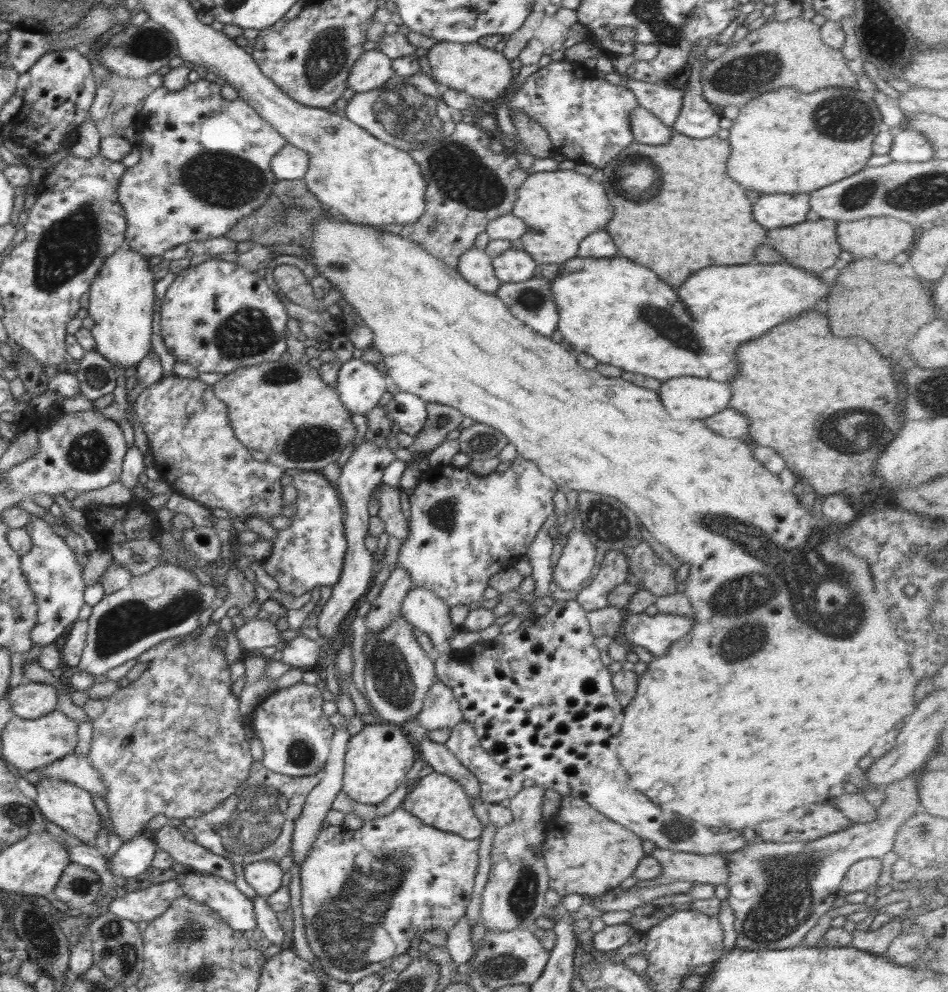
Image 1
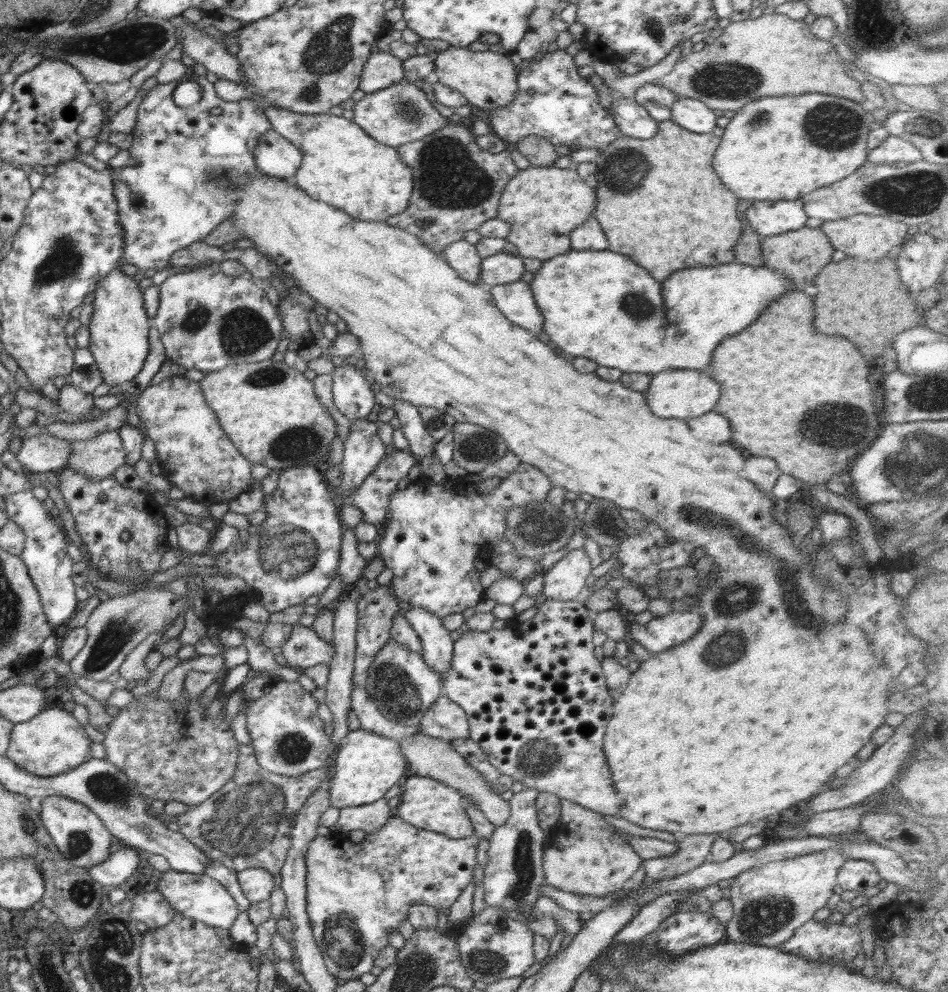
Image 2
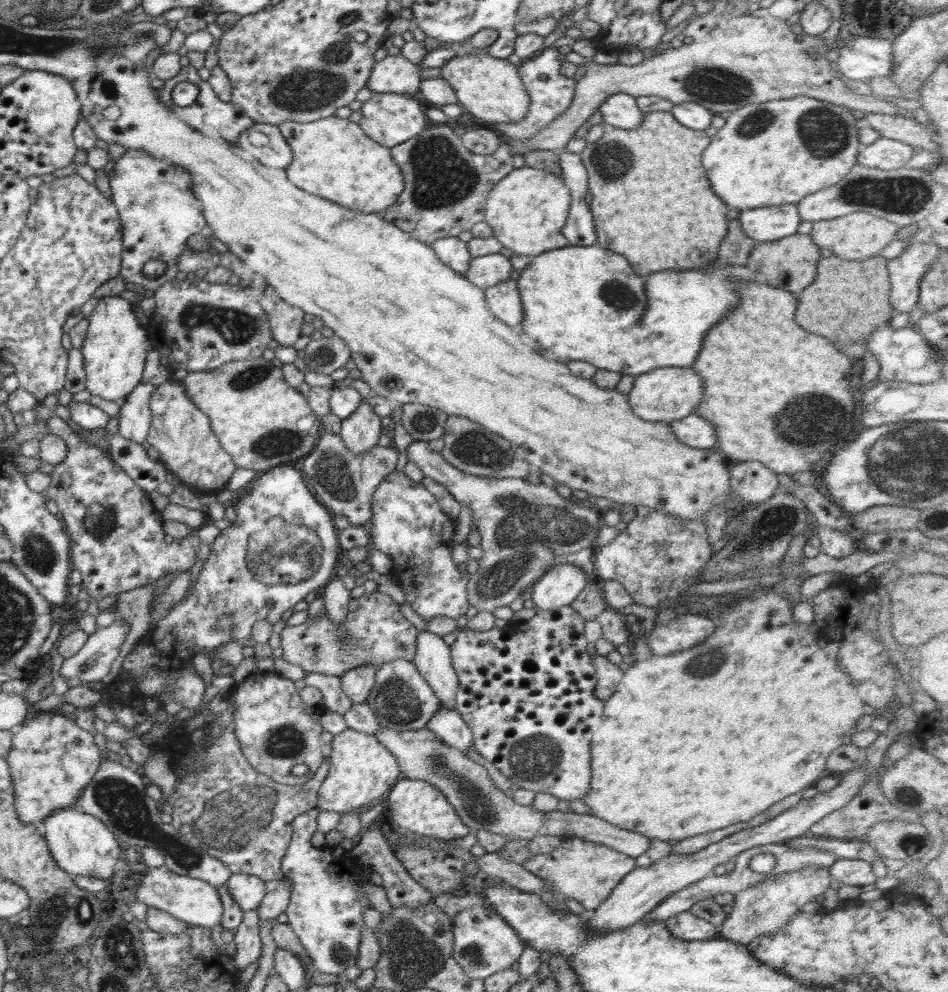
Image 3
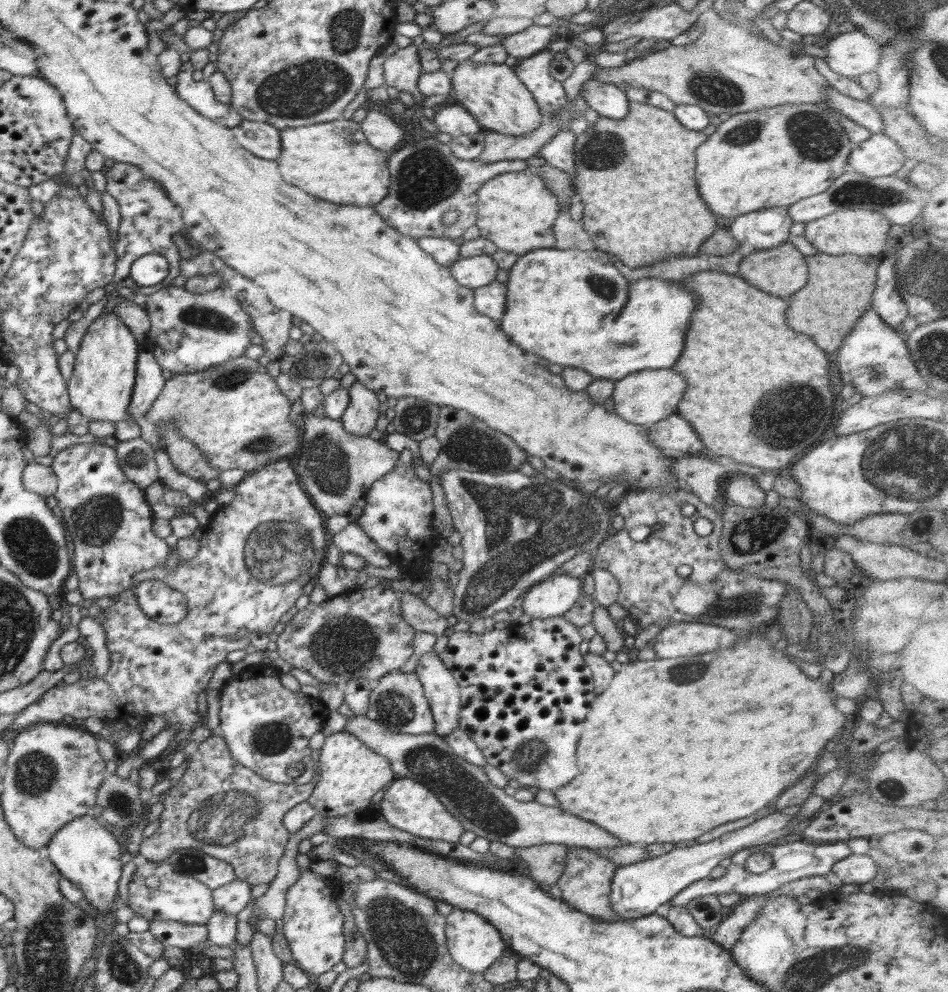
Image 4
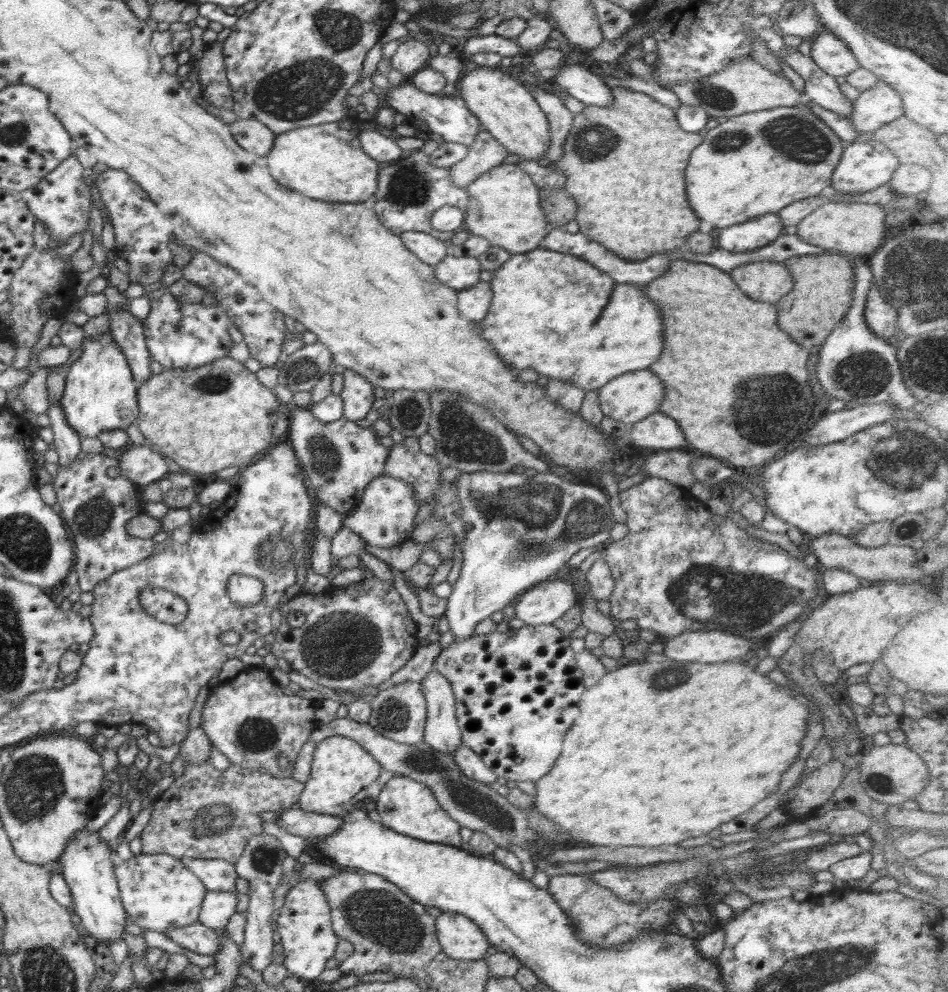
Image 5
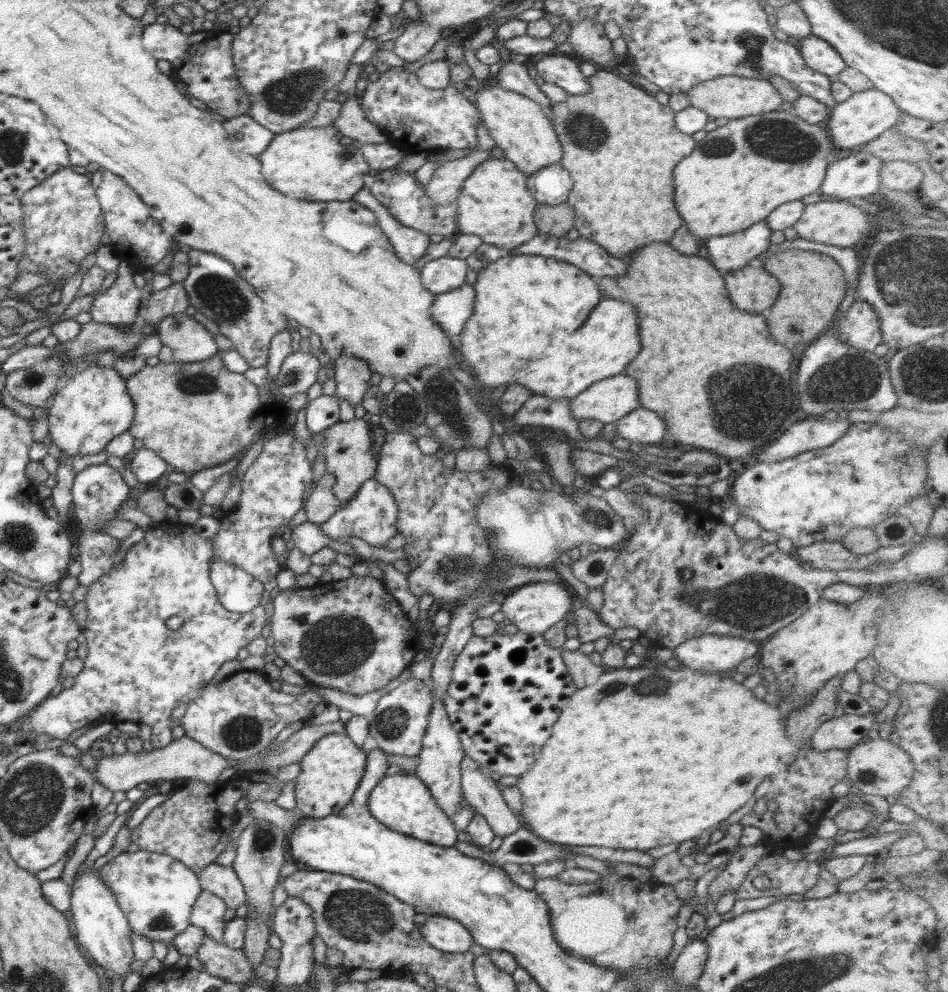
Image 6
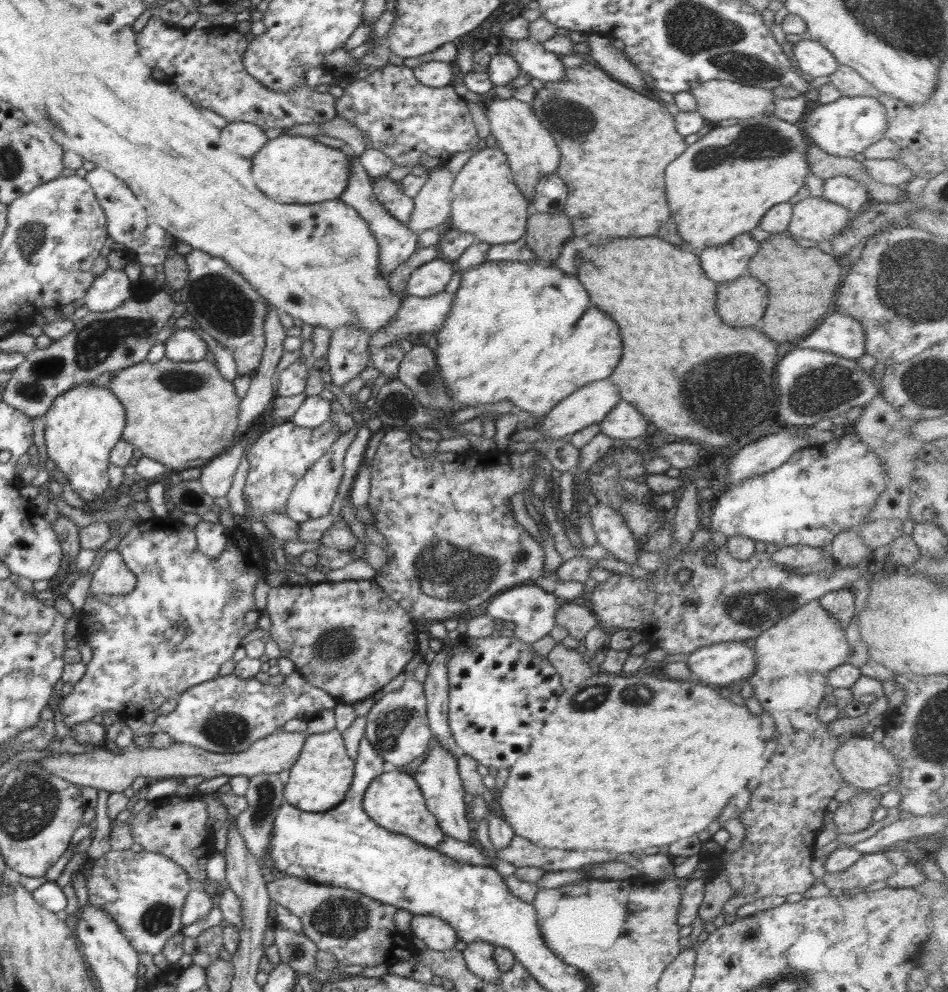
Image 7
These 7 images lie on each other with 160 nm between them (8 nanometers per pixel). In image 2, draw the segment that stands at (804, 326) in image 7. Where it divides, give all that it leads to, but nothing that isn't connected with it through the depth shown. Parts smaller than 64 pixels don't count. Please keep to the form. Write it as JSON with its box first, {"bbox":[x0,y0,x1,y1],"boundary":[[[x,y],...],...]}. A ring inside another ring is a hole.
{"bbox":[813,257,926,356],"boundary":[[[847,257],[841,262],[830,262],[819,272],[815,278],[818,292],[813,296],[814,318],[813,325],[822,334],[840,334],[848,340],[856,342],[856,348],[864,356],[880,356],[886,348],[892,346],[892,340],[898,332],[916,327],[926,304],[916,304],[908,290],[902,286],[894,259],[882,258],[880,260],[864,261],[858,257]]]}

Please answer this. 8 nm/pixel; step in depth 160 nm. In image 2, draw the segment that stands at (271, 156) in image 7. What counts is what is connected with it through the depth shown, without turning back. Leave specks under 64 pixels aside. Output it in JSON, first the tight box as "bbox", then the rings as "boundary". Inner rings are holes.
{"bbox":[265,106,414,222],"boundary":[[[269,106],[265,114],[272,130],[302,152],[302,166],[293,178],[308,196],[363,221],[386,222],[407,209],[414,177],[412,169],[400,161],[396,147],[382,145],[343,116],[304,115],[277,106]]]}

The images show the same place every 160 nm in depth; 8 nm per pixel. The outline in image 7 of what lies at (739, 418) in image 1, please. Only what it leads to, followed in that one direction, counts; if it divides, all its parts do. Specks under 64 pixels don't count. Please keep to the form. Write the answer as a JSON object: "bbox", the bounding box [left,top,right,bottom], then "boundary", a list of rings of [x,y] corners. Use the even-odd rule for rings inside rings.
{"bbox":[599,399,652,440],"boundary":[[[623,399],[599,422],[602,434],[610,438],[628,440],[649,434],[652,427],[642,413]]]}

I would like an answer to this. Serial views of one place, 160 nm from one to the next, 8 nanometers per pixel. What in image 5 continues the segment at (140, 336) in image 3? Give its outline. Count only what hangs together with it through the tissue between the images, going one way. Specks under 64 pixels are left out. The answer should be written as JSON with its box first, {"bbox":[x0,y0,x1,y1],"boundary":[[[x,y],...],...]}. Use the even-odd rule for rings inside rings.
{"bbox":[60,332,139,437],"boundary":[[[111,332],[97,333],[83,340],[80,348],[82,355],[70,365],[65,378],[64,395],[60,396],[66,422],[83,437],[97,436],[105,430],[122,430],[134,423],[139,415],[137,404],[137,386],[135,385],[130,365],[120,346],[116,344]]]}

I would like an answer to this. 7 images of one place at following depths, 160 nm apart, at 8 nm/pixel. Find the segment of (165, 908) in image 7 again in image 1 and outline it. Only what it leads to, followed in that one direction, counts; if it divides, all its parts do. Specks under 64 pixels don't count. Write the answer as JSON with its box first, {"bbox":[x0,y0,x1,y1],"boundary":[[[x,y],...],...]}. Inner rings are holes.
{"bbox":[180,872,256,935],"boundary":[[[186,872],[180,883],[182,894],[211,908],[228,926],[249,935],[256,927],[253,901],[230,883],[215,875]]]}

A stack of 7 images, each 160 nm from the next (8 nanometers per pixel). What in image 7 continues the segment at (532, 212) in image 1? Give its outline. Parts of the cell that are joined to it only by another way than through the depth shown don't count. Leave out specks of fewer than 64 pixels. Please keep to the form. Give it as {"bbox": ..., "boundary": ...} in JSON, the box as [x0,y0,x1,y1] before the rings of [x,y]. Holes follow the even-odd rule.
{"bbox":[450,146,531,245],"boundary":[[[496,146],[472,154],[456,175],[451,193],[450,223],[454,229],[473,234],[478,241],[492,245],[516,242],[524,236],[531,204],[516,187],[506,154]]]}

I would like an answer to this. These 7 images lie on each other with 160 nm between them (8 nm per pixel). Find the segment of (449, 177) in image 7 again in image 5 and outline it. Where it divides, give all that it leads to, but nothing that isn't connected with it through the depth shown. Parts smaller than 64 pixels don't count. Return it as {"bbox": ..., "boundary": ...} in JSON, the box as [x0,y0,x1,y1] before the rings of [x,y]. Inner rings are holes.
{"bbox":[450,130,512,189],"boundary":[[[482,130],[469,147],[468,156],[450,168],[454,186],[467,189],[474,180],[496,166],[502,166],[504,159],[512,154],[500,145],[492,134]]]}

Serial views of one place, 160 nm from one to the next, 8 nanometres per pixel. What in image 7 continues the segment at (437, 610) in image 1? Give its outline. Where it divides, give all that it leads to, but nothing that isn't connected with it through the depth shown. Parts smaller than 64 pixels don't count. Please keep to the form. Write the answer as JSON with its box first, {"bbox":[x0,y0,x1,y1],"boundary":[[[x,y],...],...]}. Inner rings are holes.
{"bbox":[413,738,474,842],"boundary":[[[434,738],[432,741],[434,746],[413,774],[414,780],[422,791],[428,810],[437,818],[442,832],[460,842],[474,841],[474,827],[468,815],[468,807],[464,803],[465,788],[458,772],[457,757],[448,749],[444,749],[440,741]]]}

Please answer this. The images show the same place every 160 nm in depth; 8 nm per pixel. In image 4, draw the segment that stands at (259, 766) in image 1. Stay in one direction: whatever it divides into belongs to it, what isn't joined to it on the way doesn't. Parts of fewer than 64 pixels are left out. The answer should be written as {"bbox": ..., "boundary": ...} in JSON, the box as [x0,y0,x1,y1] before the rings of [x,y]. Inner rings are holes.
{"bbox":[139,733,314,887],"boundary":[[[219,733],[200,742],[198,750],[189,757],[189,764],[174,786],[164,794],[164,810],[159,817],[158,830],[142,838],[139,852],[148,861],[167,861],[184,854],[189,849],[202,852],[228,862],[233,866],[235,878],[246,881],[252,887],[269,884],[276,878],[278,863],[283,857],[291,833],[282,824],[284,815],[298,803],[308,800],[314,790],[314,782],[295,785],[277,783],[262,778],[253,770],[238,764]]]}

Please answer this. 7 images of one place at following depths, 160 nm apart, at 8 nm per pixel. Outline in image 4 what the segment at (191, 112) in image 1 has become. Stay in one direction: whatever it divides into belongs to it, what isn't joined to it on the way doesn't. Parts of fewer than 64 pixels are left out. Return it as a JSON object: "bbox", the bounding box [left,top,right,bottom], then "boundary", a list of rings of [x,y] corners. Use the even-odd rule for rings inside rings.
{"bbox":[106,62,243,294],"boundary":[[[190,62],[181,64],[177,74],[178,83],[175,85],[175,93],[178,94],[187,105],[194,107],[198,114],[208,118],[232,130],[243,122],[242,116],[231,104],[222,104],[215,99],[212,87],[207,80],[198,81],[192,79],[194,65]],[[115,163],[107,172],[106,193],[114,197],[119,205],[120,224],[118,238],[115,240],[116,248],[116,272],[113,282],[129,289],[134,293],[152,294],[167,288],[172,280],[180,275],[178,247],[173,241],[173,234],[183,232],[185,222],[181,217],[181,208],[170,201],[170,195],[160,187],[158,181],[146,177],[138,167],[126,163]],[[146,254],[158,254],[166,258],[169,263],[168,276],[162,282],[154,286],[140,286],[131,277],[132,264]]]}

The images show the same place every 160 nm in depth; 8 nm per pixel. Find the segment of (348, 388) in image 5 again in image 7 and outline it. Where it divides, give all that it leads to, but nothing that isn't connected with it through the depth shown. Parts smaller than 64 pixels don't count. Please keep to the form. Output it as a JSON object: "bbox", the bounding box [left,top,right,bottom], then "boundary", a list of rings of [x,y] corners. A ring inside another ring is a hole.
{"bbox":[327,327,371,387],"boundary":[[[338,327],[331,332],[331,339],[327,356],[327,369],[336,386],[341,387],[352,378],[371,365],[371,351],[369,346],[370,335],[358,327]]]}

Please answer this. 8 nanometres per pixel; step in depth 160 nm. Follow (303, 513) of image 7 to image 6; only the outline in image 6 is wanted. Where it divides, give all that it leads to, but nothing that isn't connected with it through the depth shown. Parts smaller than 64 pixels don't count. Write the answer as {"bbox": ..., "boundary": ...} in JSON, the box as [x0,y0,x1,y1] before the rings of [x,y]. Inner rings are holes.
{"bbox":[305,473,343,525],"boundary":[[[325,473],[319,480],[313,482],[314,487],[305,503],[308,522],[318,525],[326,522],[343,505],[333,493],[335,476]]]}

